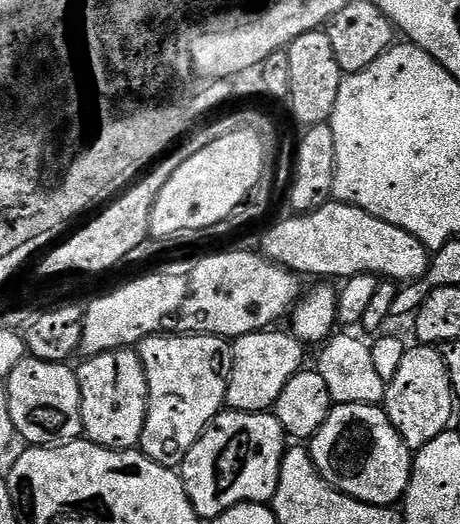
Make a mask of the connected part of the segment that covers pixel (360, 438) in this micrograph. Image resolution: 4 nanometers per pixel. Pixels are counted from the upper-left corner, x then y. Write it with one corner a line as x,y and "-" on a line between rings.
364,402
335,404
330,410
328,419
324,419
324,427
316,431
316,435
308,442
310,457
320,471
320,475
333,489
344,495
355,497
366,505
394,507
405,498
406,489
410,486
410,470
412,468
412,451
404,443
402,436
392,427
385,408
381,404

